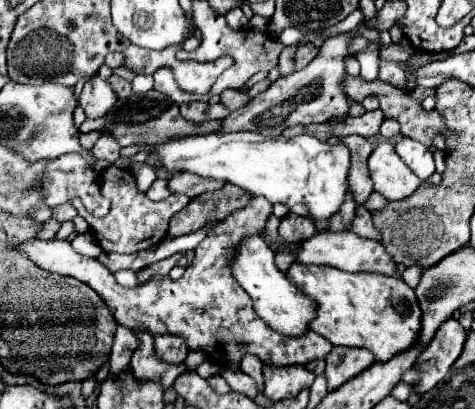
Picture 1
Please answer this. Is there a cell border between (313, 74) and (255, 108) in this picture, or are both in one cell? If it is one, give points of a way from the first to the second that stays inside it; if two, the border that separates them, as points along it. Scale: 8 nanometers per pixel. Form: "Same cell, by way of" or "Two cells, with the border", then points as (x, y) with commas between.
Same cell, by way of (285, 93)

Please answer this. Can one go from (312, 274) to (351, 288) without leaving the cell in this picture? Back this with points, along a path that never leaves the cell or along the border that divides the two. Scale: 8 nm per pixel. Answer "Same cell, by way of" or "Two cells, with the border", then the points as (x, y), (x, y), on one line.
Same cell, by way of (312, 280)

